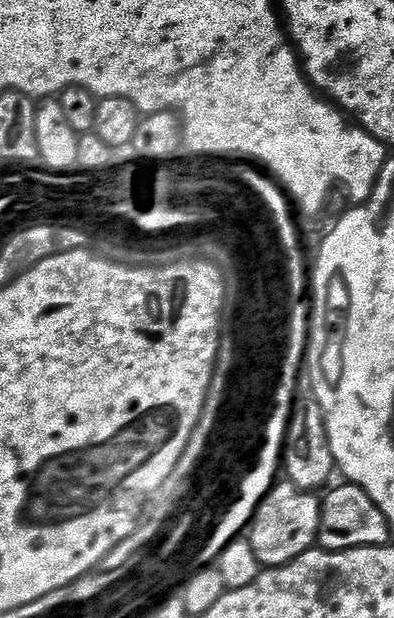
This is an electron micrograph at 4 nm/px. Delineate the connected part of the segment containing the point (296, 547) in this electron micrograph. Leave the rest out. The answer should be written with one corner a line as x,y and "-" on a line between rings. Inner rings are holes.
277,483
262,496
251,518
247,536
262,567
286,565
317,545
321,518
318,494
288,483

